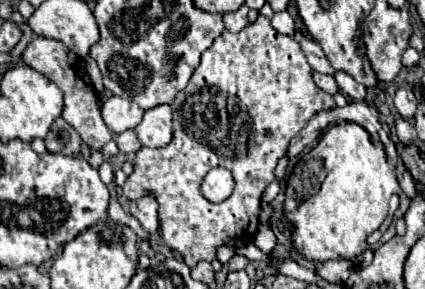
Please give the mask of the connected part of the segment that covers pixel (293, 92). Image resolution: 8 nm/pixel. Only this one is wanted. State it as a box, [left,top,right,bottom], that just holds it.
[122,16,336,266]

